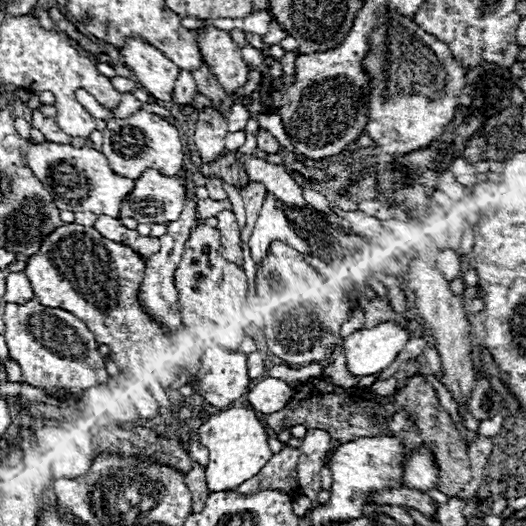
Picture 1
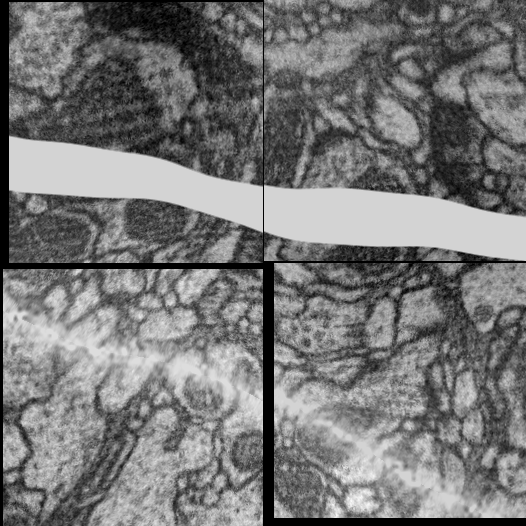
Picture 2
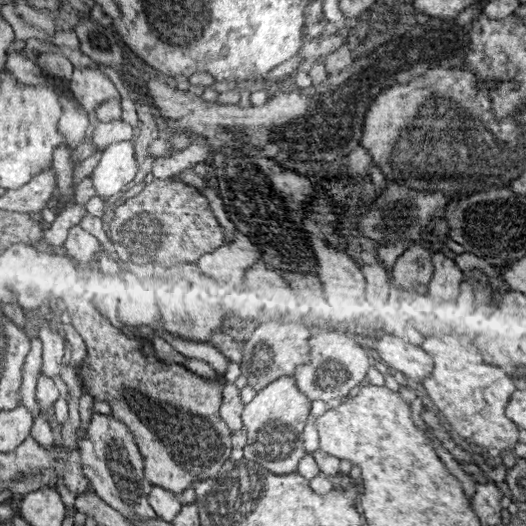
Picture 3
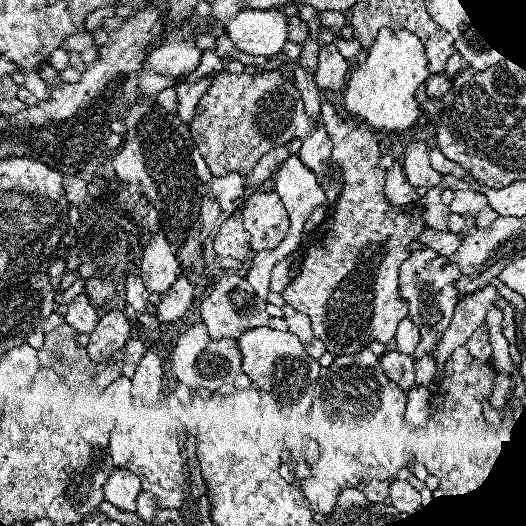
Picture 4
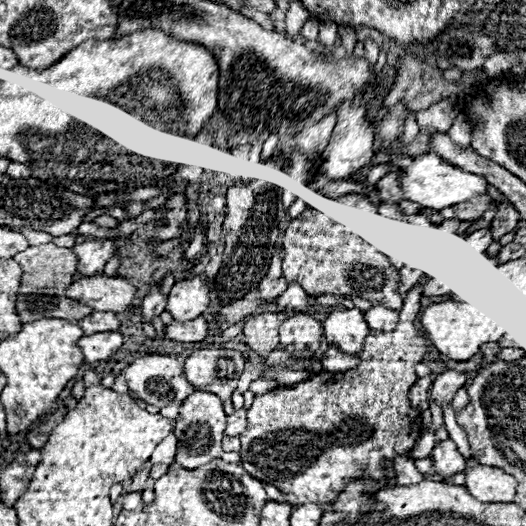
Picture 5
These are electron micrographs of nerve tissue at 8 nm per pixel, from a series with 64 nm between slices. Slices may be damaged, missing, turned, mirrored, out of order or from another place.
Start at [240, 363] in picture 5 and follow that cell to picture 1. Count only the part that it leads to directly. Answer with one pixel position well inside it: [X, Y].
[157, 199]

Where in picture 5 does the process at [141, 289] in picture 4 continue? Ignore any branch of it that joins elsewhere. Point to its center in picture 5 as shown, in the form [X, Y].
[155, 303]

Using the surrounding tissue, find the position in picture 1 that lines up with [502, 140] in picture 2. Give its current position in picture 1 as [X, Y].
[338, 447]

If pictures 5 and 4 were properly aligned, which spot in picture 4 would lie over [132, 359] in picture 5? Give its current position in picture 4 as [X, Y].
[170, 361]

